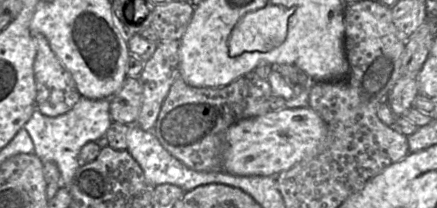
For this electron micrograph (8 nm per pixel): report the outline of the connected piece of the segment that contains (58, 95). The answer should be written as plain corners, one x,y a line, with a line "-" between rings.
34,33
37,48
34,61
36,108
55,117
68,112
80,100
71,73
65,68
41,33

